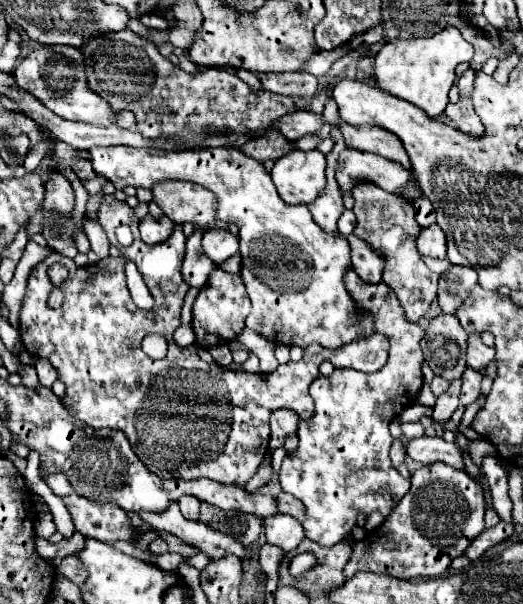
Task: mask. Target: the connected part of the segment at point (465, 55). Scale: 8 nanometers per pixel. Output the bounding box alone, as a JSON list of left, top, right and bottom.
[372,28,474,118]

